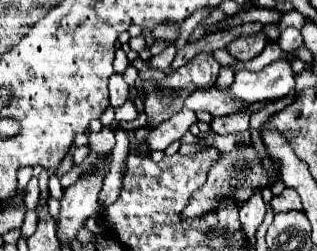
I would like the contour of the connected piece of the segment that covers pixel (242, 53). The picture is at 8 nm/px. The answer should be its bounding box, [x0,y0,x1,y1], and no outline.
[226,33,268,61]

